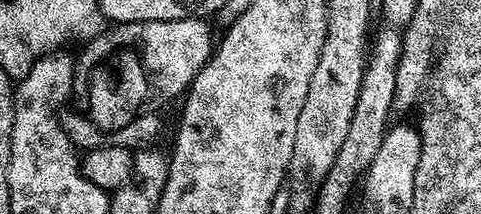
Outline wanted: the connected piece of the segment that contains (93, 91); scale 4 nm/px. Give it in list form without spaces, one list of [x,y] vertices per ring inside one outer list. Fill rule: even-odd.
[[[191,16],[180,20],[120,22],[111,25],[111,30],[103,29],[93,35],[83,45],[87,46],[83,48],[82,55],[77,55],[74,63],[73,93],[82,101],[84,114],[102,131],[113,132],[142,114],[157,111],[157,106],[169,98],[181,99],[216,46],[215,39],[210,39],[209,28],[200,19],[201,17]]]

